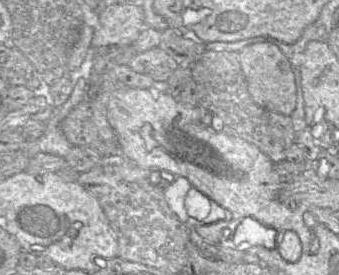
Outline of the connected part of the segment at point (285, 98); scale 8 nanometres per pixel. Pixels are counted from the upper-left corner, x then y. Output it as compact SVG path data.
M258 42L245 46L238 55L248 92L253 101L270 111L286 116L292 115L297 103L293 66L279 47L269 42Z

